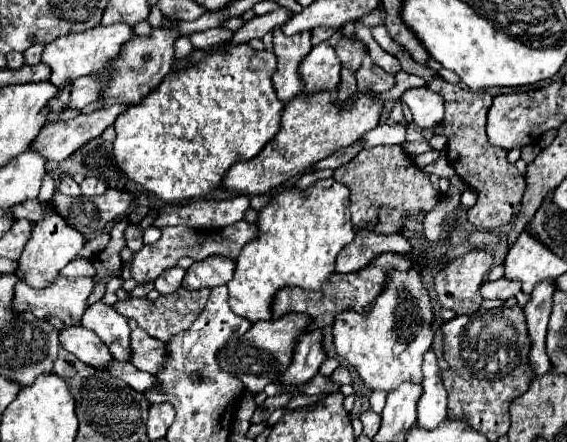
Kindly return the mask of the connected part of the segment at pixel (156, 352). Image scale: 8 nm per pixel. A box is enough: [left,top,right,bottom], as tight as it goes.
[130,328,166,374]

